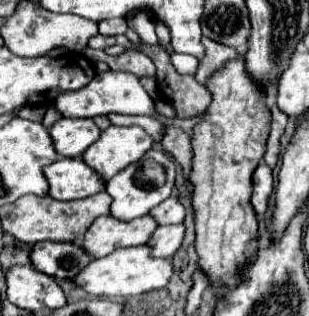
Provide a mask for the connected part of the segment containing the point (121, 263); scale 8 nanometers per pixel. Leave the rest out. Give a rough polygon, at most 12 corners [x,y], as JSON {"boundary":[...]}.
{"boundary":[[120,248],[72,282],[92,296],[138,296],[166,286],[170,260]]}

